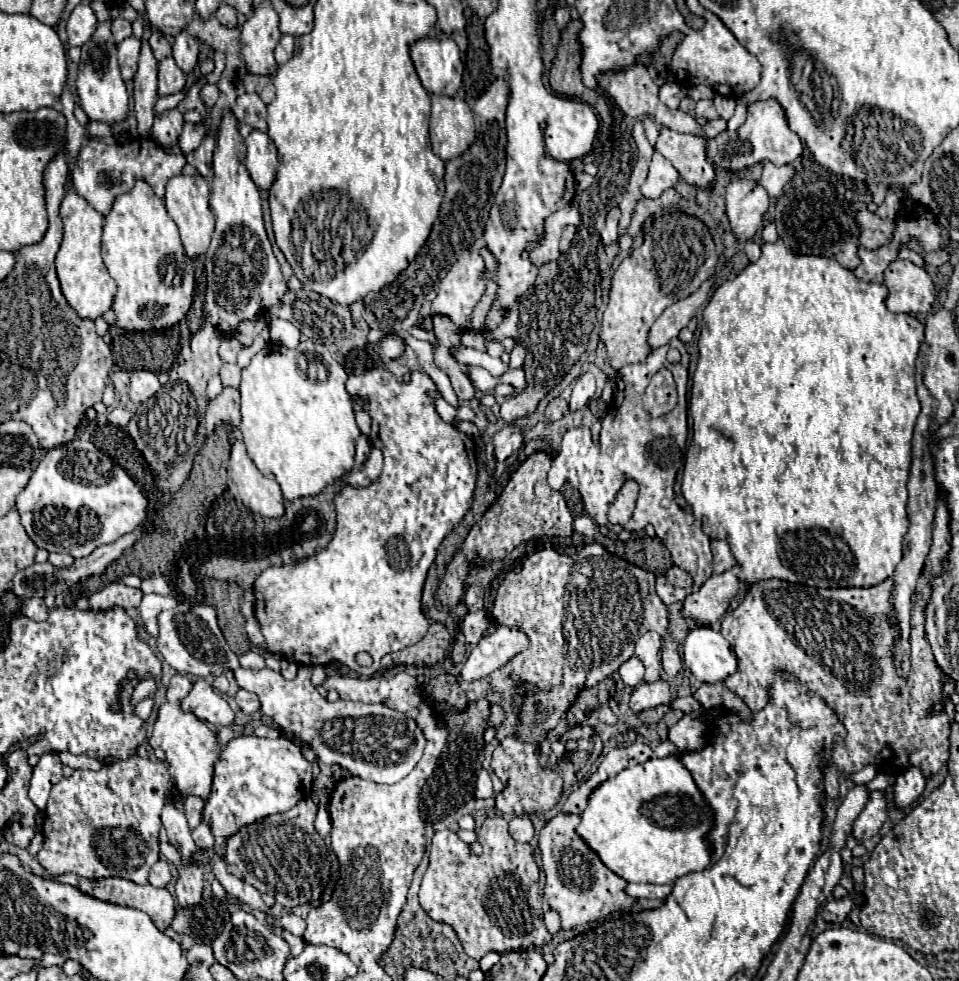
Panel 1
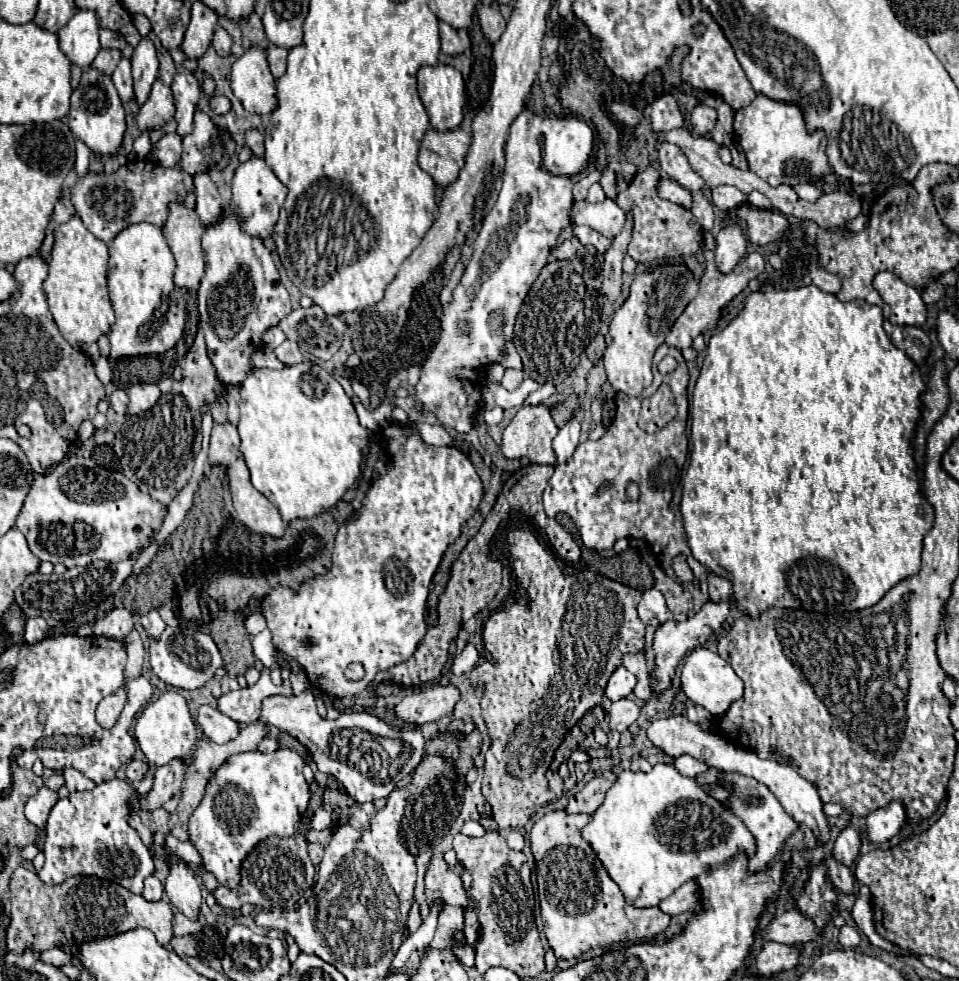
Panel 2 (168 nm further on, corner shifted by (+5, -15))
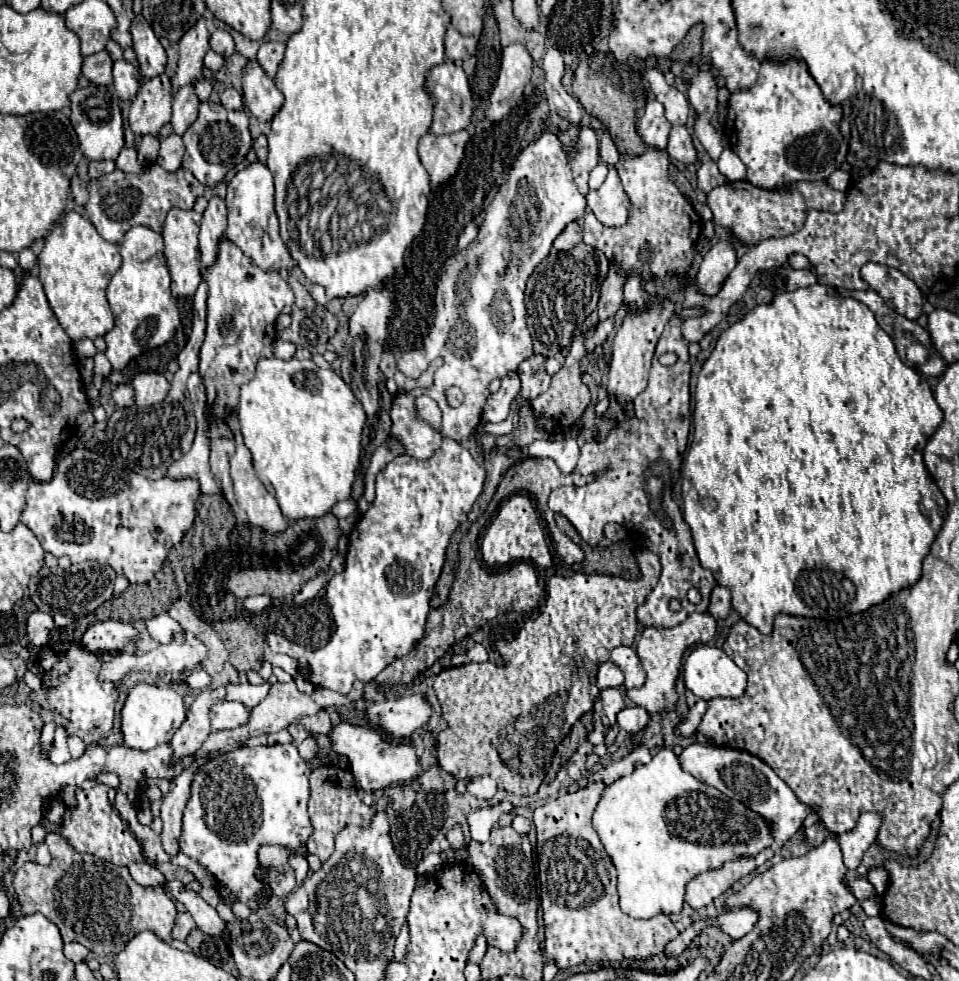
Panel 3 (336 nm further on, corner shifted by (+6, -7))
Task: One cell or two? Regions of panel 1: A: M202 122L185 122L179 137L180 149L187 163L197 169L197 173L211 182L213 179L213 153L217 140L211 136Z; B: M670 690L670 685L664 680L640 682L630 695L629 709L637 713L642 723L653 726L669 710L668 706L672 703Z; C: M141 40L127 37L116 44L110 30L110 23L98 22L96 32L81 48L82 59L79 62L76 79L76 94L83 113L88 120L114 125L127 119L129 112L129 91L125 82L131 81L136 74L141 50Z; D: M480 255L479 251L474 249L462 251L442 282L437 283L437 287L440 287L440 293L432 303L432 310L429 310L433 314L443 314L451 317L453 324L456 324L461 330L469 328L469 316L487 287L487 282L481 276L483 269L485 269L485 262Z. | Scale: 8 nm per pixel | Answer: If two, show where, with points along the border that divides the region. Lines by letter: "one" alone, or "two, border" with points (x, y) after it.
A: two, border (209, 132), (200, 144), (186, 156)
B: two, border (667, 706), (665, 704), (658, 704), (640, 710), (637, 714)
C: two, border (117, 44), (116, 60), (120, 75), (125, 81)
D: one

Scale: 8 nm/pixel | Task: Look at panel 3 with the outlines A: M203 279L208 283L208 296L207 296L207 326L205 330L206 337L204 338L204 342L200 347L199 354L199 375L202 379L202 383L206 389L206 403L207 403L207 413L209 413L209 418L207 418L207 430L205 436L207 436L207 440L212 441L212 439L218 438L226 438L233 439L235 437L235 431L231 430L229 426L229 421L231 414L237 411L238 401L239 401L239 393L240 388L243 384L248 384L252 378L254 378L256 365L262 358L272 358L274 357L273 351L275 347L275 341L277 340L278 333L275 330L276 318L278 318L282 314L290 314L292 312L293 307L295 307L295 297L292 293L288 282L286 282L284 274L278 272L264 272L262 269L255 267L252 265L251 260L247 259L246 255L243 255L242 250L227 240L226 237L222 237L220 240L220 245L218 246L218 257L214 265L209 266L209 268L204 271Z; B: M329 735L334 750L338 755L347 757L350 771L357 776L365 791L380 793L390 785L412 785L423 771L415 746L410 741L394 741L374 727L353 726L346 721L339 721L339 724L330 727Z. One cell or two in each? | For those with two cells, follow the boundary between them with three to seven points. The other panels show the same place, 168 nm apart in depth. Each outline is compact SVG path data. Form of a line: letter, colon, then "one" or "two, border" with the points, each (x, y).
A: one
B: one

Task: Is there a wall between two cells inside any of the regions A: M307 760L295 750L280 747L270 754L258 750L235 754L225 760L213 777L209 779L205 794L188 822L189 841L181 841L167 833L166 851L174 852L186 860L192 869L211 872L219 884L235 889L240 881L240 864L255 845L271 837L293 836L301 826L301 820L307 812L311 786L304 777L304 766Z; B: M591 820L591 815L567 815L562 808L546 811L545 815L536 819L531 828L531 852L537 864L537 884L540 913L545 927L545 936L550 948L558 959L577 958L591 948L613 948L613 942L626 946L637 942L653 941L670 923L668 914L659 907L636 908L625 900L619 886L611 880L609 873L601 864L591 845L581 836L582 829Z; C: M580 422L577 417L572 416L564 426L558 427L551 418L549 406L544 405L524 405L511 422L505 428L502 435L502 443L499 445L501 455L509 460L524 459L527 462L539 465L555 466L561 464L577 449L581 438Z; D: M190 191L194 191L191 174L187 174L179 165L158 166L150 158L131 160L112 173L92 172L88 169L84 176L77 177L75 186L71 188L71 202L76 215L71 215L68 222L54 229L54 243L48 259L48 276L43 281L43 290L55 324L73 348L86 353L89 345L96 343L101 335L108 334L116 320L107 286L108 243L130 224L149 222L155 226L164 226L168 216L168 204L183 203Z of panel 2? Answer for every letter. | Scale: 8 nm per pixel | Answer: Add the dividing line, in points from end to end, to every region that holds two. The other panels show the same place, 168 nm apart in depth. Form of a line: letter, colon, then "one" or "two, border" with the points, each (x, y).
A: two, border (187, 841), (200, 854), (203, 869)
B: one
C: two, border (558, 427), (551, 443), (551, 449), (558, 462)
D: two, border (76, 215), (93, 234), (107, 243)

